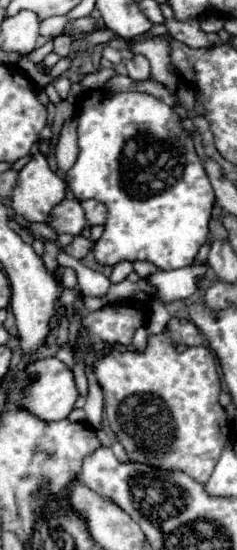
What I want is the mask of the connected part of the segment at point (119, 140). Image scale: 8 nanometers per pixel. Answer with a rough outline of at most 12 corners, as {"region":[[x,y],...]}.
{"region":[[86,93],[78,201],[100,265],[192,265],[214,191],[144,93]]}

